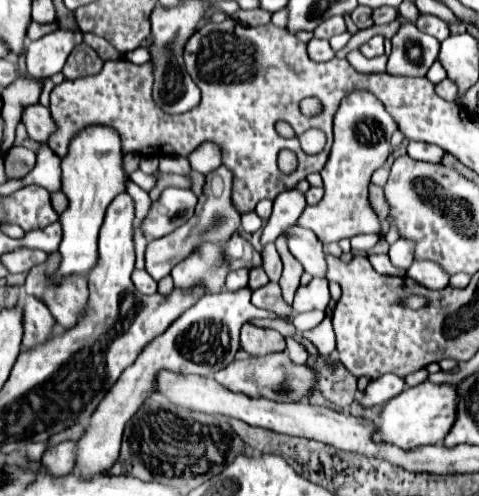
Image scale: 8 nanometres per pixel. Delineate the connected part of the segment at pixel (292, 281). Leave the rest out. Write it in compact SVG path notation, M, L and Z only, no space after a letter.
M281 234L277 240L277 250L281 254L281 260L283 260L283 274L281 274L281 280L279 280L279 286L283 290L283 298L291 304L293 302L293 296L299 288L299 280L301 280L301 274L303 274L303 268L301 264L295 260L295 256L289 252L287 248L287 240L285 240L285 234Z

